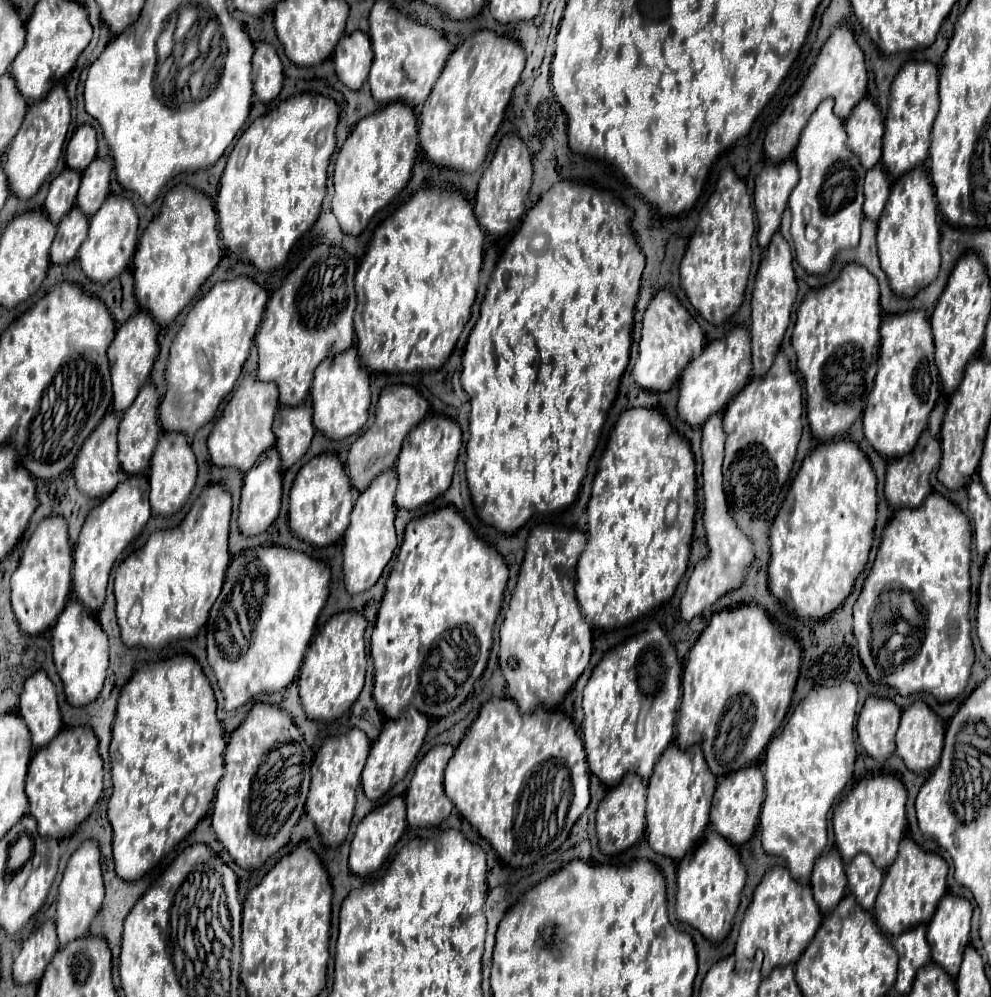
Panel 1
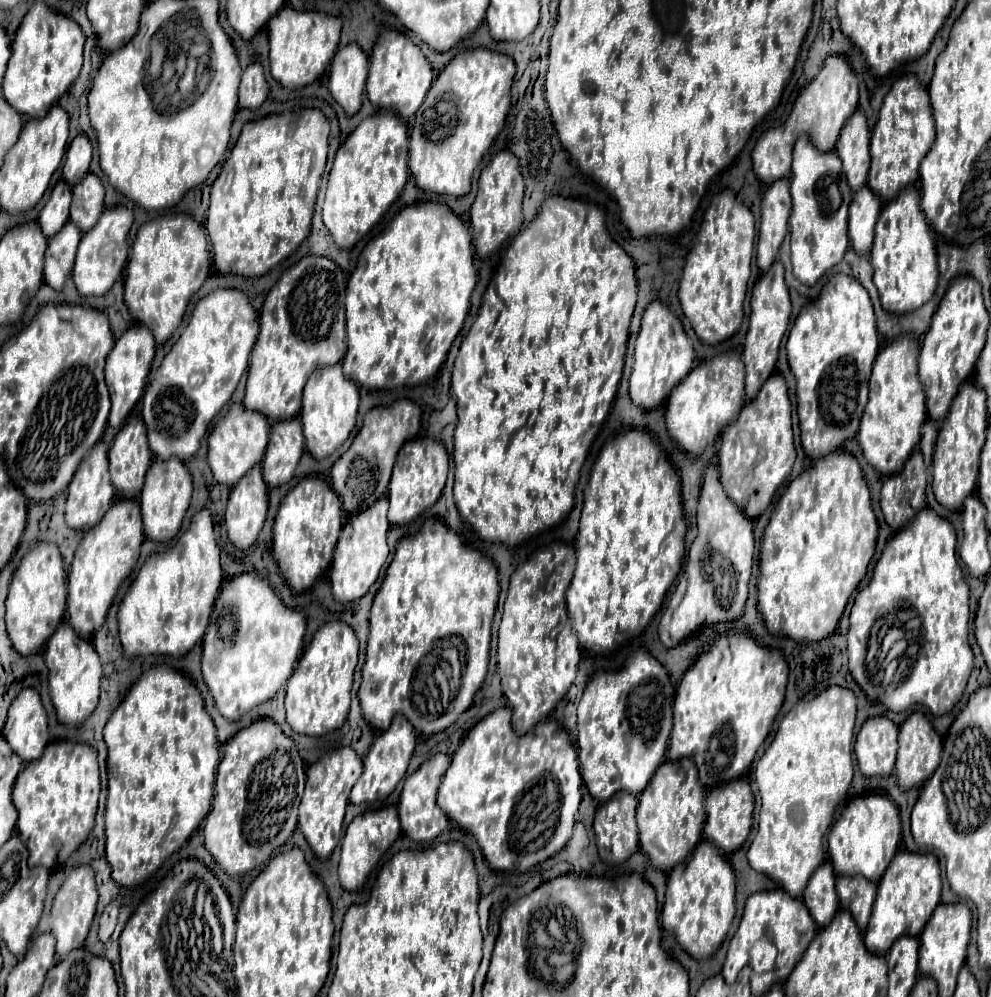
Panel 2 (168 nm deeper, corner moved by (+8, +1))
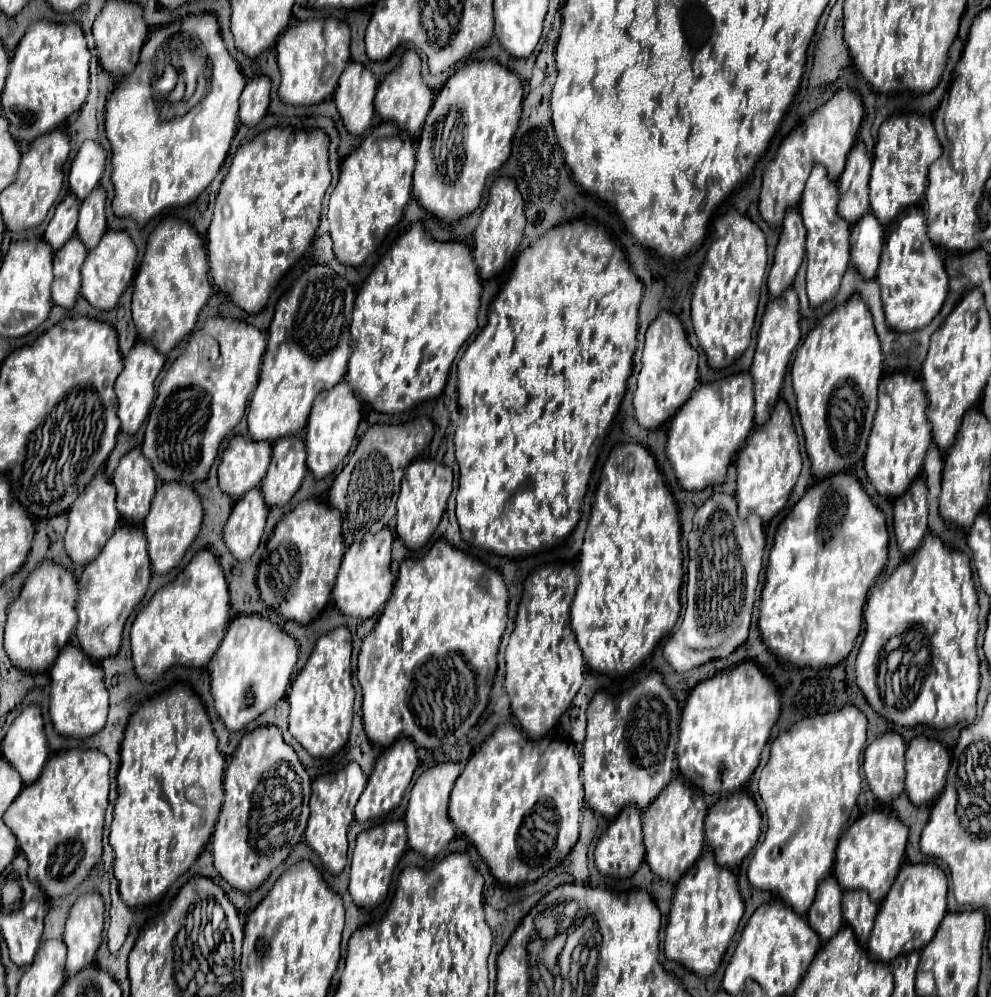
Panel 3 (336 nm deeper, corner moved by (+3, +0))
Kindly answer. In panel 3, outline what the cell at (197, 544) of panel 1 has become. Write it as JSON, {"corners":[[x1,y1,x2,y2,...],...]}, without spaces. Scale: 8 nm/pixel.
{"corners":[[204,549,190,561,190,565,178,575,174,583,160,589,136,615,130,631,136,675,146,683,154,683,174,665,186,665,194,669,206,667,226,635,228,621,228,585,218,559,210,549]]}

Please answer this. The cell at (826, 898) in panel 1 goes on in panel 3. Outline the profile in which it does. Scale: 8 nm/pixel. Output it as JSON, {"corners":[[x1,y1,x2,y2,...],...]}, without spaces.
{"corners":[[828,877,826,881,820,883,816,901,808,911,810,927,820,935,824,943,832,939,832,935,836,935,836,931,840,931,840,927,844,925,840,899,842,899,842,889,838,881,834,877]]}

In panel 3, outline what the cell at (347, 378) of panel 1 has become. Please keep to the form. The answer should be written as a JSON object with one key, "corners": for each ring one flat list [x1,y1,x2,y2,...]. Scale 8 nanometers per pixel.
{"corners":[[340,381,336,387,322,391,316,397,310,419,308,419,308,427,304,433,306,435,304,443,306,443,306,451,308,451,306,467,310,469,314,479,328,477,344,461,344,457,352,449,358,423,360,423,360,401,356,399,356,395,352,395,352,389,348,387,346,381]]}

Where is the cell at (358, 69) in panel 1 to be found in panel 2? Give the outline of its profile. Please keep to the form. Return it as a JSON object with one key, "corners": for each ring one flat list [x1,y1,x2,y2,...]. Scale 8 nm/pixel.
{"corners":[[349,42,347,46,339,48,335,52,335,58,331,60,329,90,349,116,361,108,367,70,369,56,355,42]]}

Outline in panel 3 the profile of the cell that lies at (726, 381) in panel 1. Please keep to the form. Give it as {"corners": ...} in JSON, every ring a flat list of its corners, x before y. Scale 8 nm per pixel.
{"corners":[[736,373,708,385,698,385,688,403,684,403,684,407,674,415,668,433,666,455,674,467,680,489,702,491,706,487,724,483,728,467,736,457,736,451,740,451,740,445,744,445,744,439,748,439,752,429,754,429,754,393,750,373]]}

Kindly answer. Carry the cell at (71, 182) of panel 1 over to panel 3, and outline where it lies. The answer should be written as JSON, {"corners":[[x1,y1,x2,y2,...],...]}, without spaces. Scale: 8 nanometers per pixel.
{"corners":[[66,195,60,205,56,207,54,217,50,219,46,233,44,233,44,241,50,243,52,251,56,253,68,239,72,239,72,235,76,233,76,223,78,223,78,209,80,209,80,201,76,199,76,195]]}

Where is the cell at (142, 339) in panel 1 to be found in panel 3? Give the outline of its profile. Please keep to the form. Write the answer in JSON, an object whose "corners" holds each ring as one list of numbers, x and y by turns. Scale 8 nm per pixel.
{"corners":[[138,341,132,351,124,357,124,371,120,373,120,377,114,383,116,395,118,395,118,417,122,421,122,431,134,435,140,425,144,423,144,419,148,417,148,411,156,399,156,389,154,389,154,381,160,375,162,367,166,363,166,357,162,353,158,353,152,343,148,341]]}

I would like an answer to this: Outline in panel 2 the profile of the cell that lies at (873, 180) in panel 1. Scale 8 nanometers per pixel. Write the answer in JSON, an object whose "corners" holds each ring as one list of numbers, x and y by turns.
{"corners":[[867,184,859,194,853,196,853,202,849,206,849,242,851,246,861,254,867,254,873,244,873,228,877,222,877,216,881,212,881,202,867,190]]}

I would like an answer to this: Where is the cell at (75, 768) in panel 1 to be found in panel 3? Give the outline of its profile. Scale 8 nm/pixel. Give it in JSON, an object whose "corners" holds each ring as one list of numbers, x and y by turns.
{"corners":[[70,749,66,753,58,753,54,757,48,759,40,779,28,787,22,789,22,793,14,799,12,807,6,811,6,825,12,831,12,835,18,839,18,847,24,853,24,857,28,859,28,877,36,883,40,883,40,887,44,887,44,895,48,901,60,901,64,897,68,897,90,873,90,869,98,863,98,859,102,857,102,827,104,827,104,811,108,805,108,771,110,771,110,761,102,751,96,749]]}

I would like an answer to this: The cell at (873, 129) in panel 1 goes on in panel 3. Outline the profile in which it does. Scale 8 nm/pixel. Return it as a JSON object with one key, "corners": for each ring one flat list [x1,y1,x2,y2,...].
{"corners":[[858,141,848,155,846,169,844,169,844,173,840,177,840,185,838,185,840,217,852,225,870,211,870,203,868,203,870,167,872,167,872,159,866,155,864,143]]}

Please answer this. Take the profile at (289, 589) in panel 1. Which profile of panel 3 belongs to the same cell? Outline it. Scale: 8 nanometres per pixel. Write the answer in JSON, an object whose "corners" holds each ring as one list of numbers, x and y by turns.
{"corners":[[236,617,228,625,226,637,208,665,216,713,226,729,240,731,244,725,258,719,268,707,276,705,290,687,296,661,298,643,290,639,278,625,272,625,268,617]]}

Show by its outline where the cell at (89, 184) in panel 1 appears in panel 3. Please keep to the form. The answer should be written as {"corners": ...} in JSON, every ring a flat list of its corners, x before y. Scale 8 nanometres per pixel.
{"corners":[[96,187,96,191,92,191,92,195,88,195,88,199,82,201,76,235,86,245,86,249,96,247,96,243,100,243,106,231,104,205,106,205,106,191,102,187]]}

